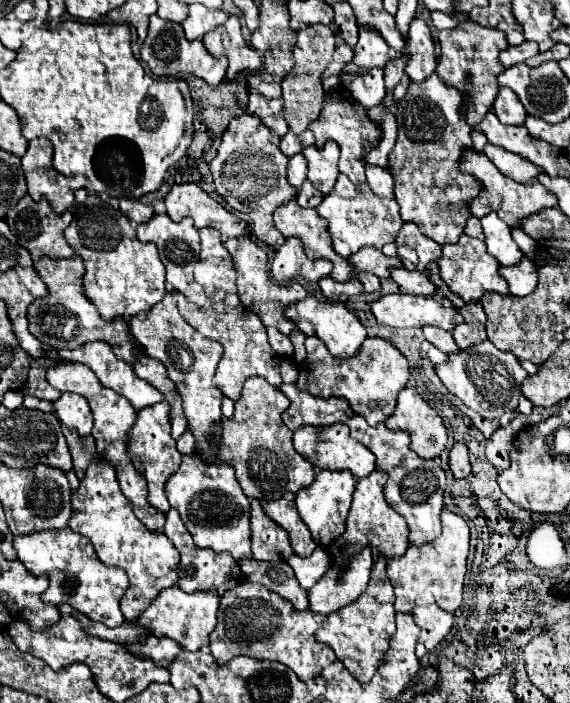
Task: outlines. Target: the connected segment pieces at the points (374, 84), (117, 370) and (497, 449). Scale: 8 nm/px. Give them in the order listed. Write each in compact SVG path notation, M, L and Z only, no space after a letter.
M370 71L366 77L360 77L356 75L356 79L352 79L352 83L348 83L346 87L352 97L366 109L378 105L384 95L386 95L386 89L384 89L384 73L382 71Z
M104 341L84 343L84 345L76 347L76 349L46 349L46 351L44 351L44 357L46 357L46 359L52 359L52 361L84 363L86 367L90 367L90 369L94 371L94 375L100 379L100 383L102 383L104 387L108 387L108 389L116 391L118 395L126 397L126 399L132 403L132 407L134 407L134 409L142 409L142 407L146 407L146 405L152 405L152 403L156 403L156 401L162 401L162 399L164 399L164 395L160 395L160 391L156 391L150 383L146 383L146 381L138 379L138 377L136 377L136 373L132 371L132 367L130 367L126 361L118 359L118 357L112 353L110 345L108 345L108 343L104 343Z
M517 413L512 419L508 427L498 427L492 437L486 441L486 457L488 461L498 469L504 471L510 467L510 449L512 449L512 441L516 439L516 435L520 433L530 420L529 416Z

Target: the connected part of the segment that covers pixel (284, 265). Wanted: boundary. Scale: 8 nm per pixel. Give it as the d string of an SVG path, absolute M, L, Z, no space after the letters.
M290 237L276 251L270 271L278 283L286 283L296 277L302 277L306 281L318 281L320 277L330 275L332 263L328 259L316 259L316 261L308 259L304 253L302 241L296 237Z

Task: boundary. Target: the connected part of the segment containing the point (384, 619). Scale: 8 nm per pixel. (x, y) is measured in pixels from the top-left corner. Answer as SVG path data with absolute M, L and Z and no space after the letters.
M380 557L372 565L370 583L366 591L356 599L354 603L326 615L326 623L316 633L316 639L320 643L326 643L334 649L336 657L344 663L344 667L360 679L360 683L368 683L372 675L376 673L378 665L382 663L382 657L388 649L390 637L396 633L394 623L394 589L390 585L390 579L386 577L386 559Z

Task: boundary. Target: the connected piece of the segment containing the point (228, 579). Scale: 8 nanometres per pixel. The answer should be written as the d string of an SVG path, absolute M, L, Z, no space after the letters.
M170 509L166 513L166 525L164 525L164 535L174 543L174 547L180 553L180 567L178 567L178 587L186 593L194 593L194 591L208 591L208 589L216 589L218 595L222 597L228 589L240 585L240 581L244 581L244 575L240 571L240 565L236 563L236 559L228 553L214 553L208 549L200 549L192 543L192 537L188 535L188 529L184 527L180 515L176 509Z

